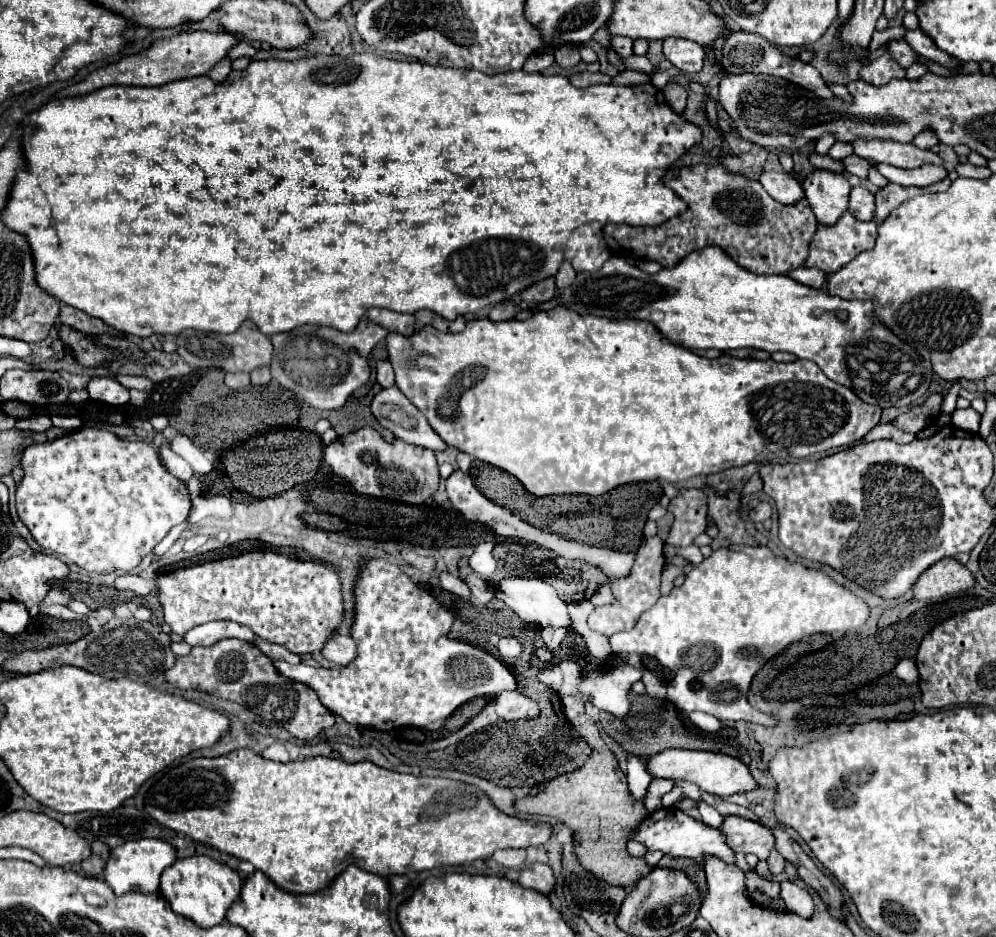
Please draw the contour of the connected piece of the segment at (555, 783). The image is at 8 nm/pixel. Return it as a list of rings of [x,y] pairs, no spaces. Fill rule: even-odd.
[[[578,715],[572,723],[580,731],[580,735],[584,735],[584,739],[590,743],[592,755],[578,771],[560,775],[544,783],[542,791],[538,791],[536,795],[520,799],[516,803],[516,809],[562,821],[574,831],[574,853],[578,855],[580,863],[602,881],[618,887],[628,887],[654,869],[644,859],[628,855],[626,849],[632,829],[636,829],[640,825],[640,819],[644,819],[646,815],[646,807],[644,803],[632,799],[626,785],[626,775],[618,767],[614,753],[602,741],[596,723],[588,715]]]

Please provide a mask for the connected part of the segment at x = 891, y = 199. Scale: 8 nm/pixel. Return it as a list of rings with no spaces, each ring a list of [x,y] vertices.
[[[942,179],[934,185],[928,187],[902,187],[902,185],[894,185],[890,183],[888,187],[880,189],[876,193],[876,209],[874,209],[874,217],[878,223],[882,223],[898,205],[902,205],[906,199],[912,199],[916,195],[924,195],[924,193],[938,193],[938,191],[946,191],[950,187],[950,179]]]

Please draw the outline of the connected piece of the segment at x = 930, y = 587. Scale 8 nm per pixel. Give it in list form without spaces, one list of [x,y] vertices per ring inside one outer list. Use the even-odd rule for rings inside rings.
[[[954,557],[940,559],[932,567],[928,567],[914,583],[912,591],[918,600],[940,599],[956,596],[974,585],[972,573]]]

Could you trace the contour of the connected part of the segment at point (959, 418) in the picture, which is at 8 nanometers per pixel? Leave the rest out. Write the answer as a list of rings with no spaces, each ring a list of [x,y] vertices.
[[[968,407],[968,409],[956,409],[952,413],[952,425],[956,425],[958,429],[964,429],[968,433],[978,433],[980,413],[976,413],[972,407]]]

